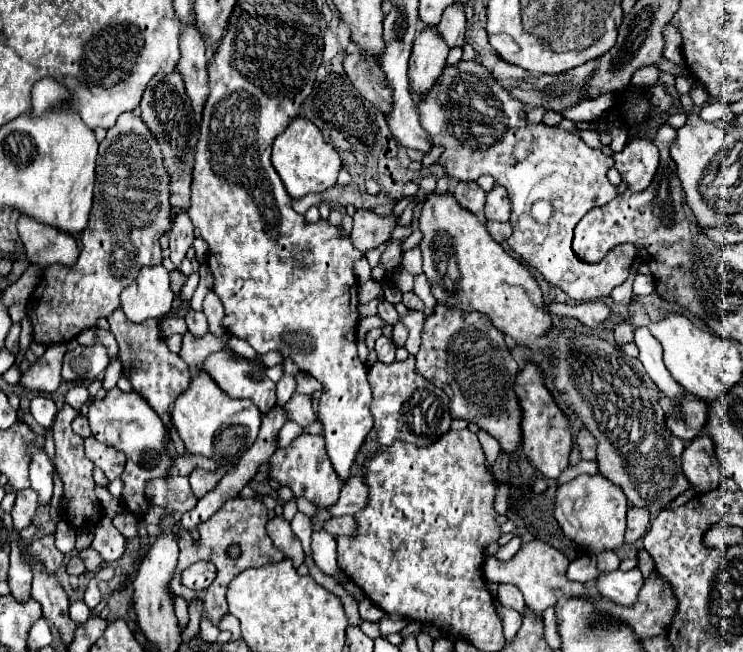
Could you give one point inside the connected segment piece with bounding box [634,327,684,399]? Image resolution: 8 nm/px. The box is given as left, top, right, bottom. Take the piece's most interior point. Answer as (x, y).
(650, 351)

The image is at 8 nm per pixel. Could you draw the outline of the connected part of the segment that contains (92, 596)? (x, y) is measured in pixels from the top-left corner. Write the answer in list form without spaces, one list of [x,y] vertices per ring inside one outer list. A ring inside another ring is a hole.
[[[92,581],[92,583],[88,585],[88,589],[86,589],[86,593],[84,593],[84,601],[86,601],[86,605],[88,605],[90,609],[94,609],[94,607],[100,603],[100,591],[98,591],[98,587],[96,587],[96,581]]]

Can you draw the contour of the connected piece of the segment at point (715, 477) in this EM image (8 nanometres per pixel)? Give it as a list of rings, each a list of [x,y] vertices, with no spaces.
[[[698,435],[682,455],[682,471],[686,479],[696,487],[698,493],[708,493],[720,487],[722,481],[720,457],[716,455],[716,445],[708,435]]]

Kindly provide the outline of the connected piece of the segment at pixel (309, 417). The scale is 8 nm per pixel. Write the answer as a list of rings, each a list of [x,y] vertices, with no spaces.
[[[294,393],[290,397],[290,401],[284,405],[288,419],[292,419],[294,423],[298,423],[300,427],[308,427],[308,423],[314,423],[318,419],[316,411],[312,409],[312,401],[308,395],[298,395]]]

